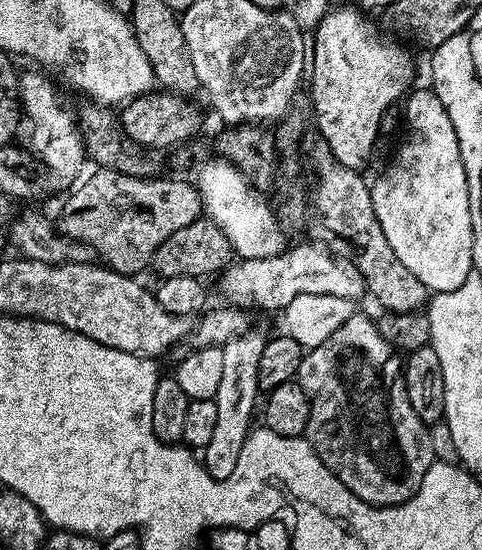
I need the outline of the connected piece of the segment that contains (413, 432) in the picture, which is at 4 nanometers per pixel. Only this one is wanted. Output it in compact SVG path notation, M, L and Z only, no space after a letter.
M356 312L353 316L344 321L340 328L333 332L332 336L328 336L318 347L307 349L302 356L302 363L298 369L297 382L302 385L304 392L310 401L310 415L308 416L308 424L306 425L306 433L304 435L310 447L317 452L318 458L322 463L332 471L337 478L342 481L360 500L364 500L370 506L398 506L401 502L406 502L420 488L420 484L424 480L424 472L428 472L428 468L436 460L432 452L432 440L430 439L430 426L420 420L420 416L416 416L416 412L412 409L412 404L408 400L408 392L404 384L403 359L400 357L399 351L388 344L388 340L384 340L384 336L380 336L377 321L373 317L362 312Z

